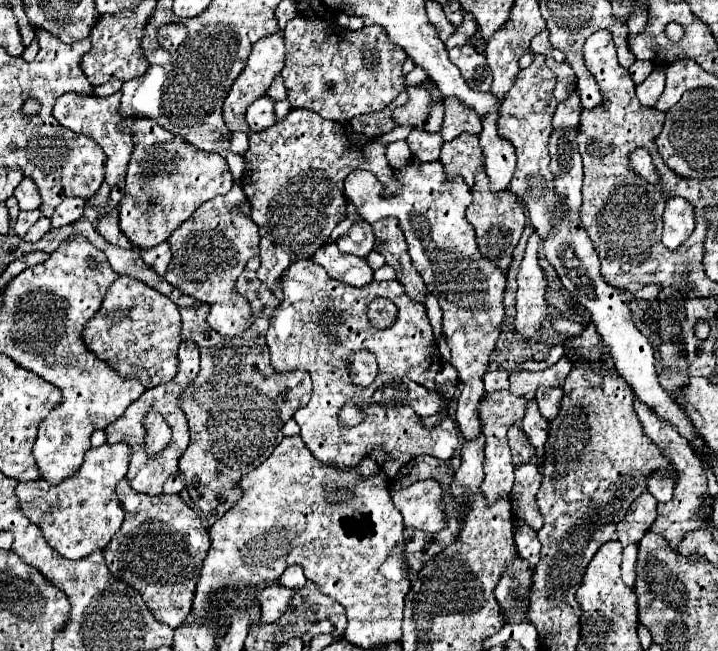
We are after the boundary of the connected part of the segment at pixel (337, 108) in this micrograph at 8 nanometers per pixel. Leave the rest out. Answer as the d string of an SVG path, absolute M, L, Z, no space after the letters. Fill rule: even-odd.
M296 15L284 27L286 65L282 69L292 107L318 113L322 119L348 123L356 115L386 109L400 91L406 91L402 65L404 49L392 45L380 25L350 31L334 19L310 19Z

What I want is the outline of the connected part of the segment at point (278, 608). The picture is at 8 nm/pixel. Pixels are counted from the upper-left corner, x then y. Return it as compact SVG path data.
M268 585L260 595L260 609L262 609L262 617L264 621L272 623L278 621L278 617L284 613L284 609L288 607L288 601L292 597L290 589L284 589L284 585Z

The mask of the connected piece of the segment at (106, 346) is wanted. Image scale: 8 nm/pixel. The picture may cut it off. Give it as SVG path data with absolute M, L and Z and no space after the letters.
M118 277L104 297L100 313L84 327L86 347L100 359L108 361L120 375L140 379L146 389L168 383L178 373L180 313L178 307L156 289L134 277Z

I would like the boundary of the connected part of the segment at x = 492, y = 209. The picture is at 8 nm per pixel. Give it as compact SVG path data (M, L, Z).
M480 171L476 177L476 183L472 187L472 197L474 197L472 203L466 209L466 219L476 229L478 249L480 249L480 253L484 253L484 257L490 263L494 263L498 269L502 269L502 273L508 273L508 267L512 263L512 251L518 245L518 239L526 225L524 209L520 207L520 201L516 201L516 197L512 197L512 193L508 193L508 191L492 195L490 183L488 183L488 177L484 171Z

